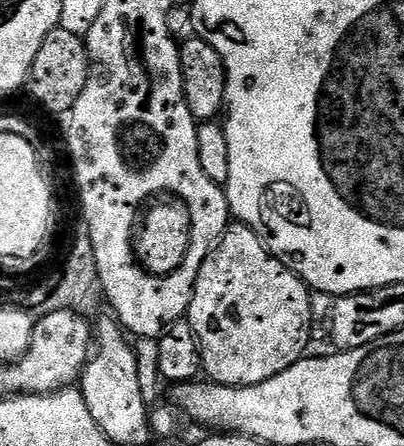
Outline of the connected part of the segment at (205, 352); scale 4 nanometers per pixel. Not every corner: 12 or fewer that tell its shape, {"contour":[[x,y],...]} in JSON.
{"contour":[[246,224],[197,274],[203,372],[257,386],[308,355],[312,289]]}

